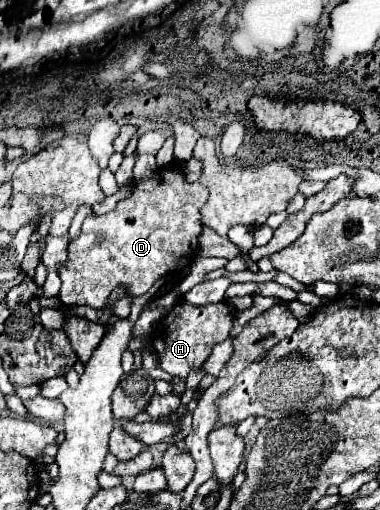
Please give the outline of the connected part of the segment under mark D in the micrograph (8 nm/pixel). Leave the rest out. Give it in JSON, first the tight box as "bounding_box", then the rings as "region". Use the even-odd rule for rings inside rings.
{"bounding_box":[60,170,208,308],"region":[[[156,170],[152,178],[144,178],[132,184],[132,192],[128,198],[120,200],[116,208],[104,216],[90,214],[82,222],[80,234],[68,246],[66,264],[60,266],[60,300],[66,306],[90,306],[90,308],[106,308],[110,294],[124,286],[128,294],[140,296],[146,294],[160,278],[170,272],[180,272],[190,266],[194,260],[194,252],[198,252],[198,236],[202,232],[200,208],[208,200],[208,188],[200,182],[186,182],[184,174],[178,170]]]}

